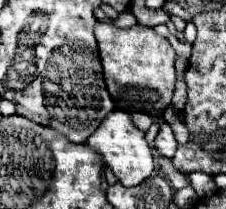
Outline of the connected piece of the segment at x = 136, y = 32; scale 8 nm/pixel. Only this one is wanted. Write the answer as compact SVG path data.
M97 22L95 26L95 38L99 44L101 64L103 64L103 76L107 90L115 102L115 106L123 112L145 112L153 118L161 118L165 108L171 104L173 86L175 86L175 50L169 44L167 38L161 38L153 32L153 28L135 24L133 28L117 28L113 22Z

